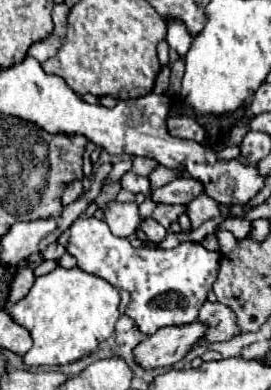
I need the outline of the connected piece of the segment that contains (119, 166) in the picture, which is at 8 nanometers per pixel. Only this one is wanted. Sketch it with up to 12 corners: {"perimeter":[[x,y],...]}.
{"perimeter":[[132,160],[120,161],[113,165],[109,174],[112,182],[118,182],[131,170]]}

